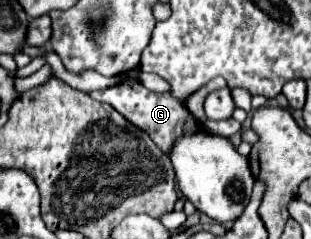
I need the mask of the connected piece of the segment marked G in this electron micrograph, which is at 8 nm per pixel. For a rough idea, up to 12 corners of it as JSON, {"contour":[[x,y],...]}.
{"contour":[[138,78],[90,92],[172,152],[204,128],[172,92]]}

